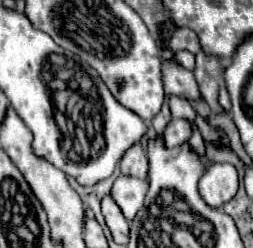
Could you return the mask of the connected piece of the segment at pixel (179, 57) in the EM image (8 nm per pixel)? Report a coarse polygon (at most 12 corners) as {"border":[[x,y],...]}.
{"border":[[186,50],[174,52],[172,62],[194,70],[194,54]]}

